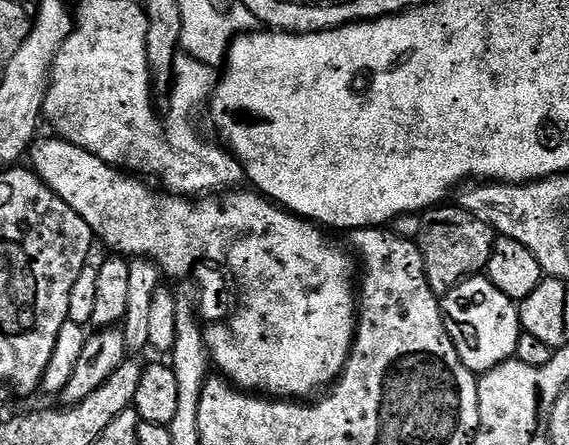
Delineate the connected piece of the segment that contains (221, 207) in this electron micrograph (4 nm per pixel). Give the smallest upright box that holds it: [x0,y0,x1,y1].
[32,139,359,399]

